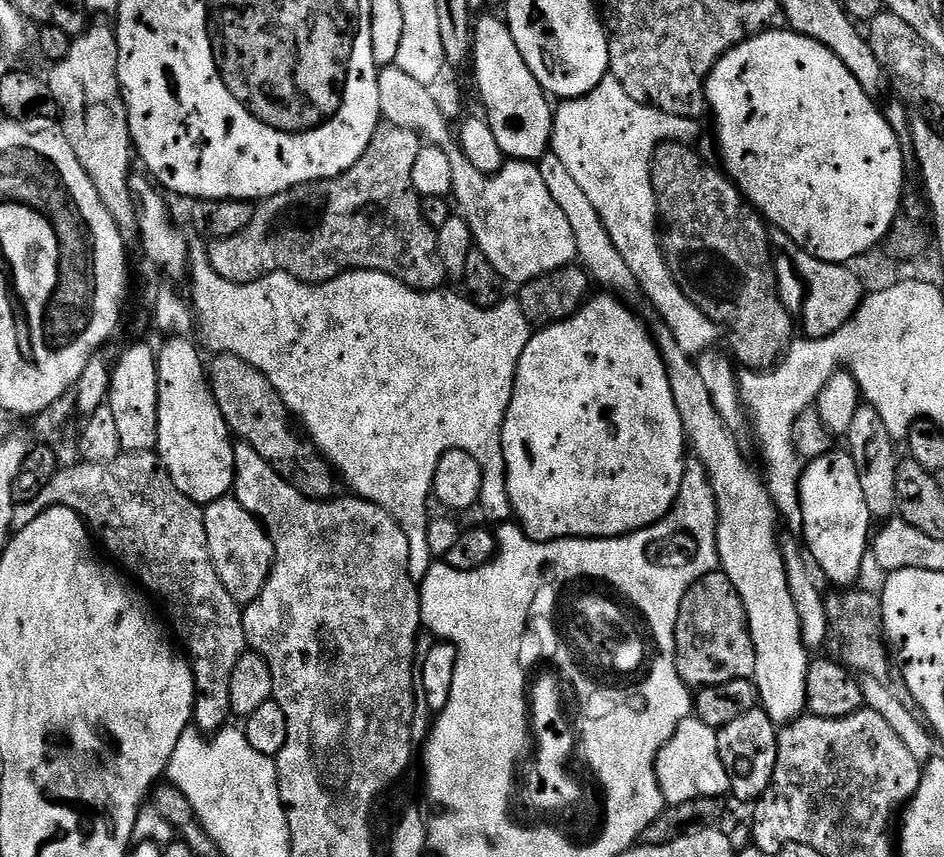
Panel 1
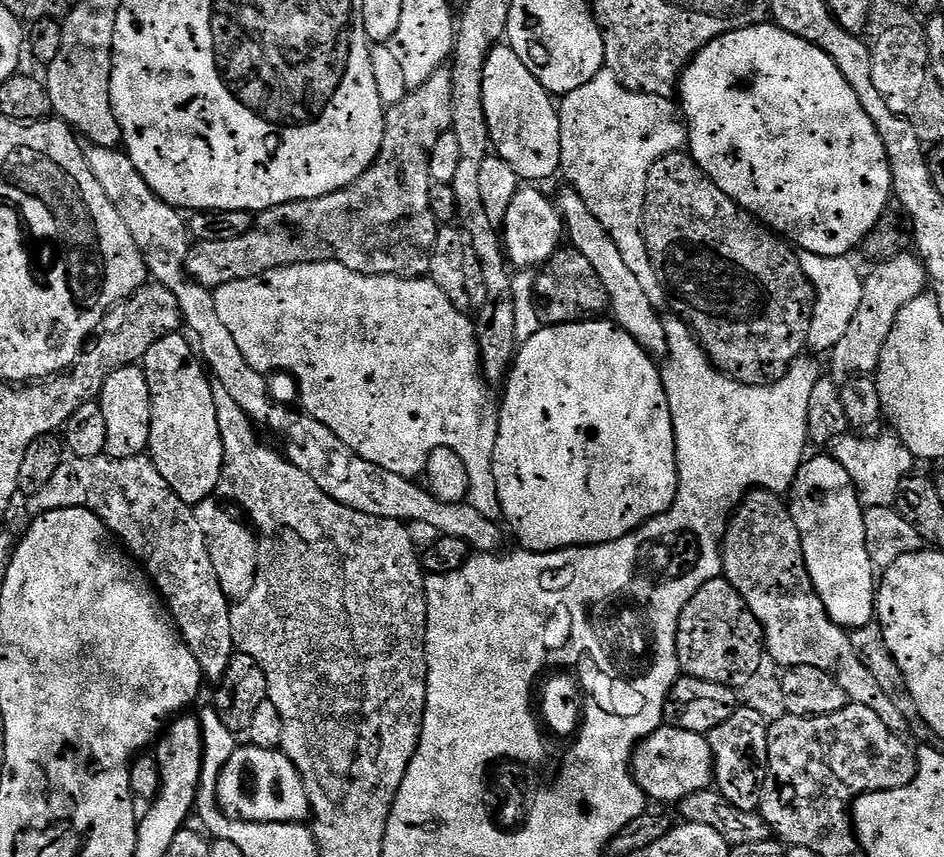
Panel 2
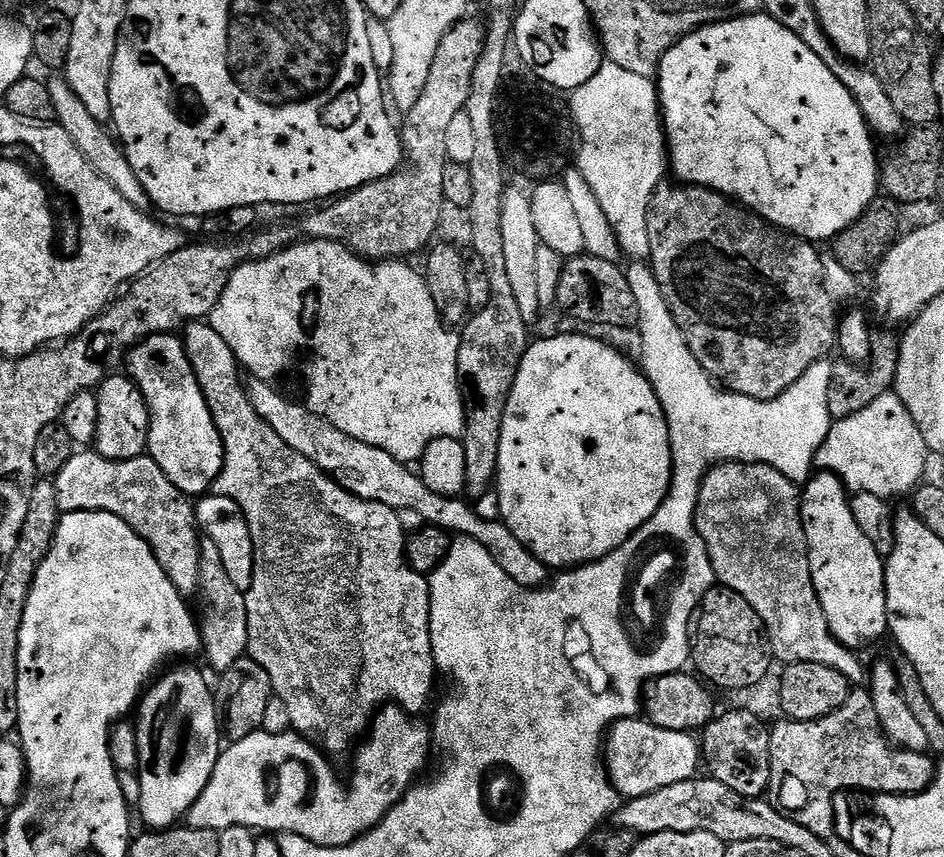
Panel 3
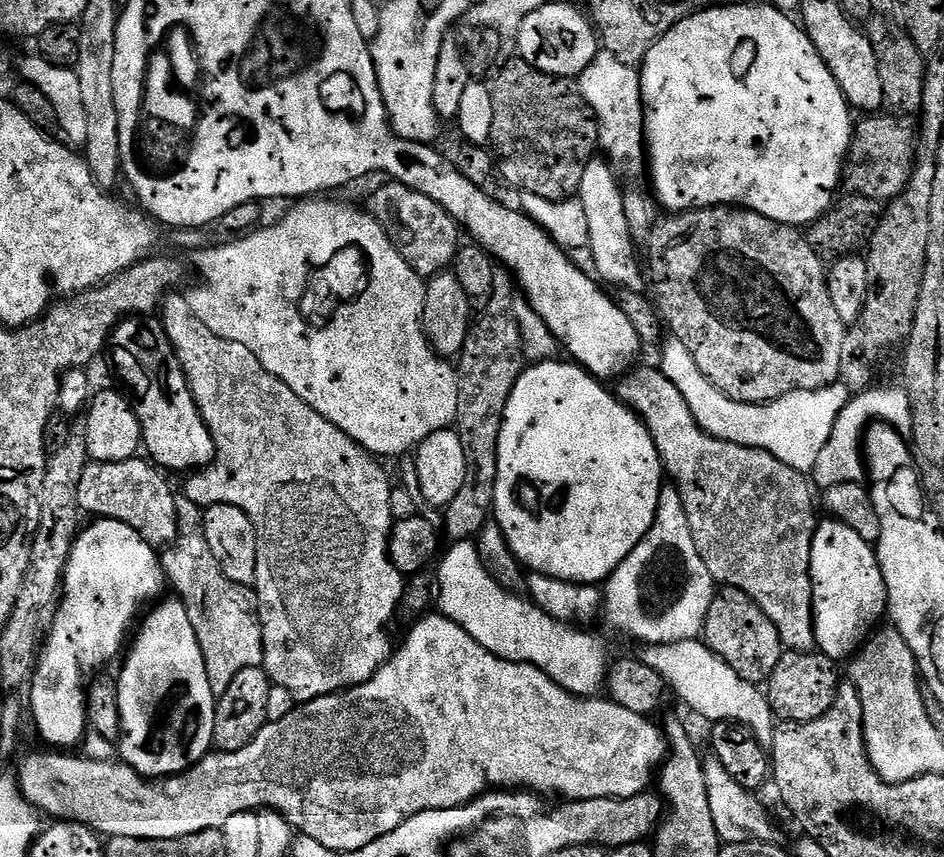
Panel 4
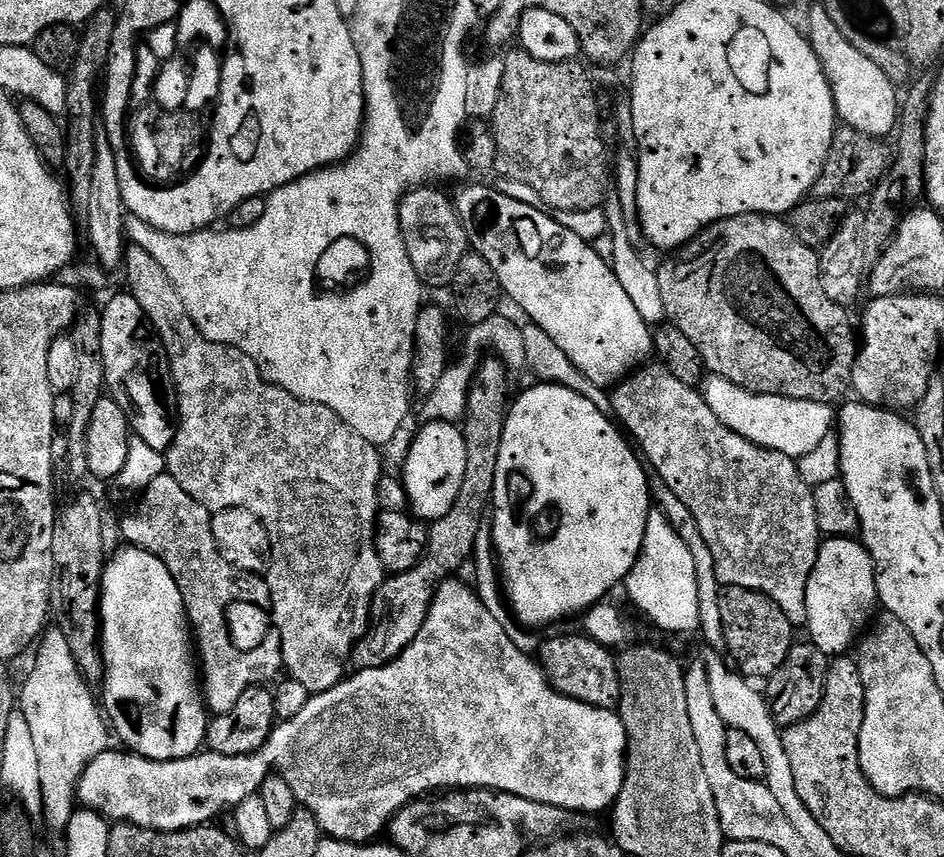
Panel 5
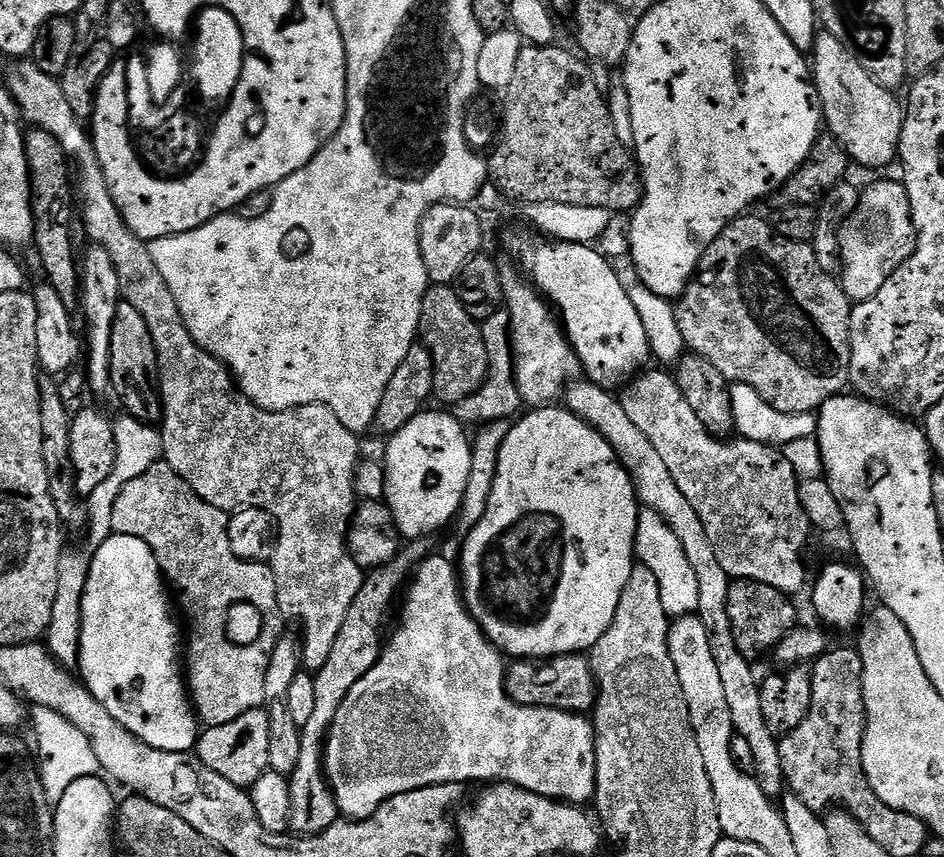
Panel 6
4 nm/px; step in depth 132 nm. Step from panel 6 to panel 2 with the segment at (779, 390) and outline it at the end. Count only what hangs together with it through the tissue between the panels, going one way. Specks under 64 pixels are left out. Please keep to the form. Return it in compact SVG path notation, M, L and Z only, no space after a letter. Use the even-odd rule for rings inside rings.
M687 151L666 154L662 158L658 158L658 162L654 162L654 166L650 166L650 178L646 178L643 226L648 253L662 277L663 287L670 300L672 296L672 304L676 307L674 309L675 315L689 325L718 371L727 374L731 380L764 388L768 384L782 379L790 370L793 362L799 356L805 355L806 349L809 347L808 335L810 334L812 307L816 300L816 294L799 264L797 249L783 235L773 232L767 224L763 224L752 213L741 208L738 202L734 202L734 198L722 194L722 190L718 190L718 186L700 169L698 162Z

